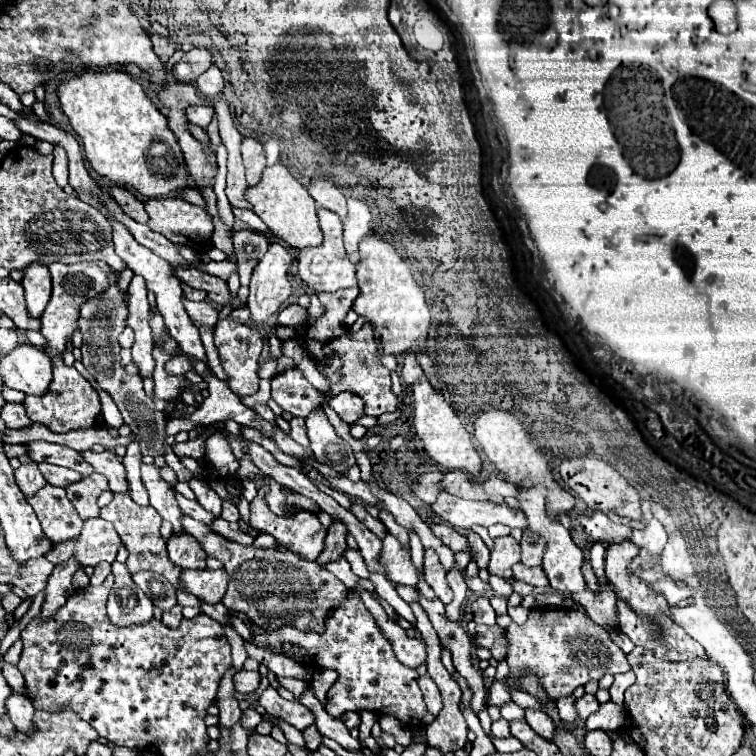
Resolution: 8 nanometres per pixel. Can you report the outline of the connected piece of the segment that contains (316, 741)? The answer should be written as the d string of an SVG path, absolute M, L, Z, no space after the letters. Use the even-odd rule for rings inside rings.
M311 725L311 729L307 729L307 731L303 731L303 737L305 737L305 743L307 743L309 751L317 751L319 749L321 733L315 729L315 725Z

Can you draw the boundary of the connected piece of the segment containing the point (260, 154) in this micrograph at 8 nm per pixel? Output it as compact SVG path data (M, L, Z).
M245 137L243 143L241 143L241 153L243 153L245 169L247 169L247 183L257 185L259 177L261 177L265 165L267 165L263 145L253 137Z

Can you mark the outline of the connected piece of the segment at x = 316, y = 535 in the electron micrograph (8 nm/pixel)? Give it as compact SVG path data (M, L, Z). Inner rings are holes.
M263 487L251 503L251 525L253 525L253 529L273 535L281 547L287 547L293 553L315 561L319 557L319 553L323 551L325 535L327 535L327 529L321 525L317 515L315 513L299 513L295 517L277 517L275 513L271 513L271 509L267 509L267 503L263 501L263 493L267 493L267 487Z

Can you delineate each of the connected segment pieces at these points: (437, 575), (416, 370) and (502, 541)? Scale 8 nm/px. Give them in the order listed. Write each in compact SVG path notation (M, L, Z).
M427 549L425 551L425 567L423 567L423 573L425 573L425 581L437 593L437 597L445 605L449 605L449 601L453 599L453 591L451 591L451 587L447 585L447 579L445 579L447 571L439 563L439 557L437 557L437 553L433 549Z
M407 353L407 355L405 355L405 363L403 363L403 369L401 369L401 375L403 375L403 381L405 381L407 385L413 385L419 377L423 377L423 369L421 369L421 365L417 363L415 353Z
M511 535L495 539L495 549L491 553L491 561L487 567L489 573L495 573L503 579L509 579L513 575L511 567L515 563L519 563L519 555L521 555L521 547Z

